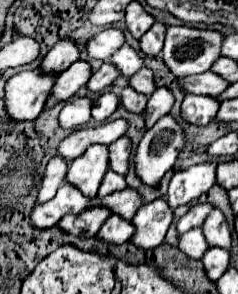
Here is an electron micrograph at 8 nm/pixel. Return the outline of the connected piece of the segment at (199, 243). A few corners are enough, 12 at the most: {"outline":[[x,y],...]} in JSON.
{"outline":[[195,227],[179,237],[177,247],[187,257],[201,259],[209,249]]}

